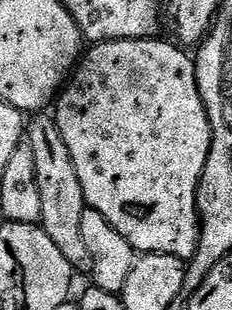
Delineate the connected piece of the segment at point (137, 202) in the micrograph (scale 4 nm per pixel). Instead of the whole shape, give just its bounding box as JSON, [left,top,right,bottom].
[52,37,214,260]

